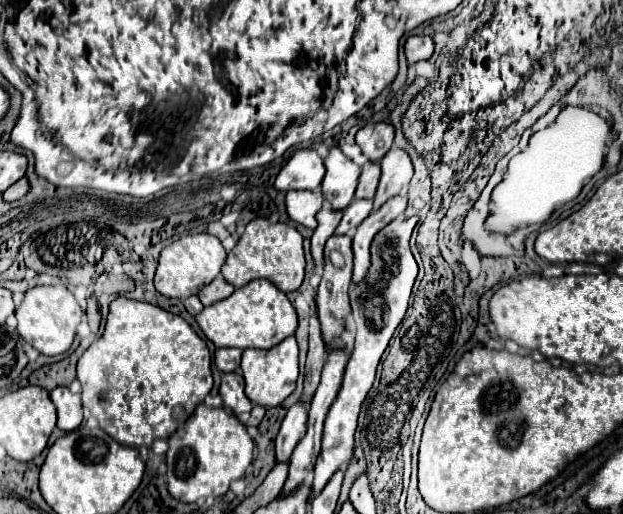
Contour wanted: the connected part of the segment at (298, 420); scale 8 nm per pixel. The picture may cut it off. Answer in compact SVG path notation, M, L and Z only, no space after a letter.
M297 402L295 406L289 408L281 430L277 434L277 462L289 462L293 448L297 446L299 438L303 436L303 428L305 428L305 420L307 420L307 406L303 406L301 402Z

